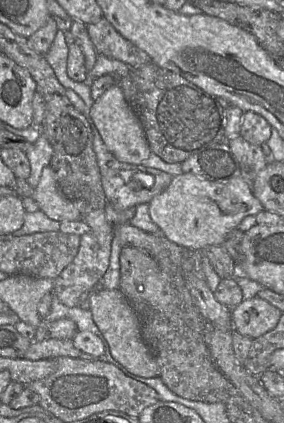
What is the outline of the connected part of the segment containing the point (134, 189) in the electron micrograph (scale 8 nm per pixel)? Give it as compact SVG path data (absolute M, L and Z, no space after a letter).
M87 118L93 127L93 149L101 174L103 190L107 202L111 204L117 212L122 212L129 207L136 207L136 205L141 203L148 204L153 197L163 192L170 185L173 176L164 171L146 167L142 164L134 165L118 161L107 149L91 118Z

